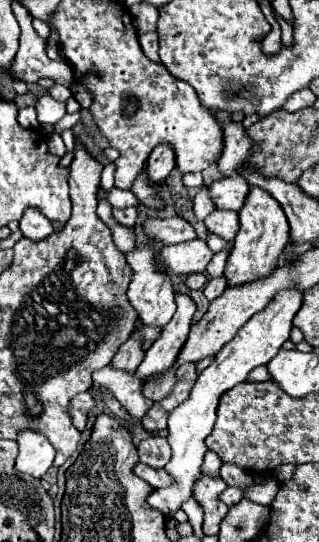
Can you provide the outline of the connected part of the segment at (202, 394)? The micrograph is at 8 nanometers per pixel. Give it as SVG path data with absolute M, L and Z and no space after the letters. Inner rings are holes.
M288 289L288 291L280 291L274 301L270 301L262 311L258 311L258 315L254 315L238 333L232 341L228 341L218 355L214 357L214 361L200 373L190 397L180 403L170 415L168 415L168 443L172 449L172 457L166 463L166 473L174 479L168 487L160 487L154 489L146 503L148 507L160 511L166 519L180 509L180 505L184 501L188 501L194 495L194 485L200 479L200 467L204 463L204 455L208 451L208 447L204 445L204 439L210 435L214 423L216 423L216 407L218 407L218 399L222 397L222 393L226 393L228 389L236 387L238 383L244 383L248 373L254 367L266 365L282 347L282 343L288 339L290 335L290 327L292 327L292 319L298 313L298 309L302 307L302 293L296 289Z

